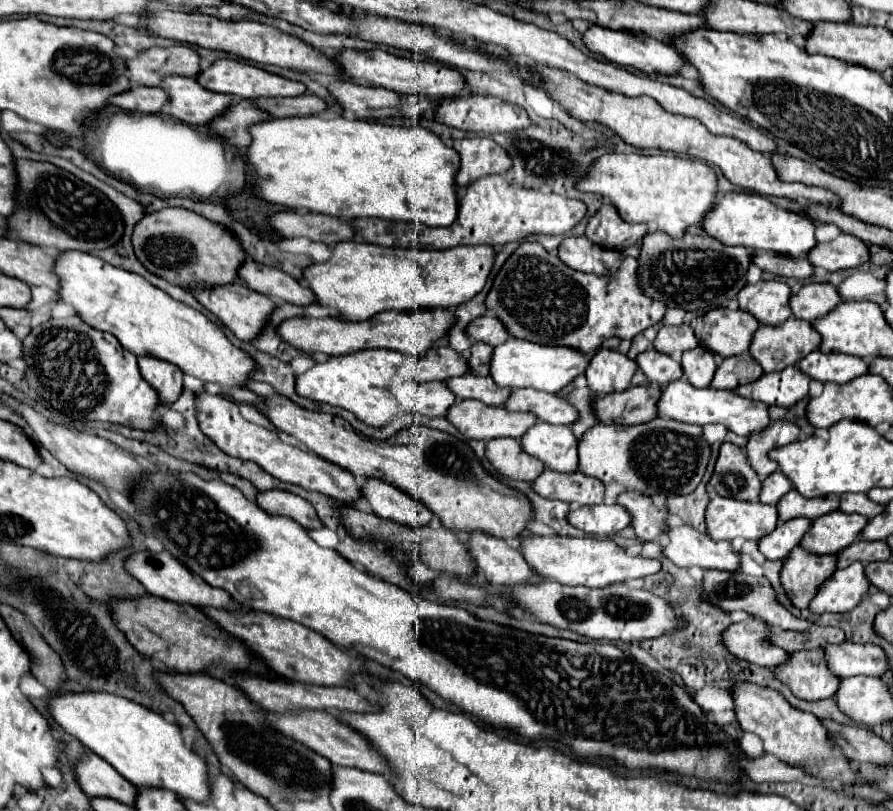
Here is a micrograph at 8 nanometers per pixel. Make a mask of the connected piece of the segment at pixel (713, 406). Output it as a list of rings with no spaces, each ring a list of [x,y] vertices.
[[[678,379],[678,381],[672,381],[670,385],[662,387],[658,413],[660,413],[660,417],[694,423],[694,425],[720,423],[728,431],[734,431],[736,435],[742,435],[742,437],[750,437],[752,433],[762,433],[770,423],[766,403],[746,399],[734,391],[720,391],[720,389],[712,389],[712,387],[696,389],[686,379]]]

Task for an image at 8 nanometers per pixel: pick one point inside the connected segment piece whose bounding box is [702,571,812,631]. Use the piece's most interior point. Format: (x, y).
(730, 591)

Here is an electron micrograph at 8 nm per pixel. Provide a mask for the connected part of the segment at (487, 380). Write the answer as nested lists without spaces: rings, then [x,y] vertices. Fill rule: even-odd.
[[[462,375],[460,379],[448,379],[448,385],[458,399],[478,399],[486,405],[504,405],[512,393],[512,389],[498,387],[492,377]]]

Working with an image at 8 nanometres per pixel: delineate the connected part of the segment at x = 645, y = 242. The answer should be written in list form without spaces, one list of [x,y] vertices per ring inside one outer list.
[[[690,227],[688,235],[684,239],[672,239],[666,233],[650,233],[646,239],[642,239],[642,253],[640,253],[640,271],[638,271],[638,283],[640,289],[656,299],[666,303],[668,307],[680,307],[684,311],[710,311],[720,307],[726,307],[728,301],[736,299],[740,289],[746,285],[746,273],[752,263],[752,251],[746,247],[728,247],[720,243],[718,239],[712,239],[704,229]]]

